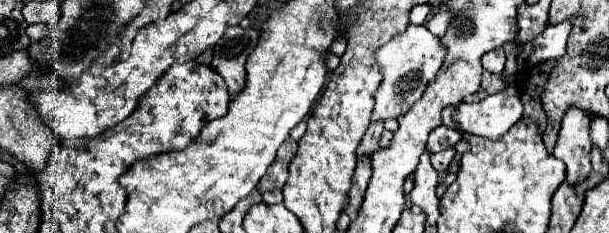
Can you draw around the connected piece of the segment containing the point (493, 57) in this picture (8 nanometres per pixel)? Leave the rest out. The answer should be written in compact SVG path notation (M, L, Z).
M498 48L498 50L494 50L494 52L486 52L486 56L482 56L482 66L484 66L484 70L488 70L488 72L492 72L492 74L502 74L504 62L506 62L506 56L504 56L502 48Z

